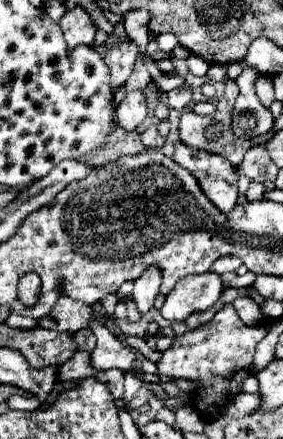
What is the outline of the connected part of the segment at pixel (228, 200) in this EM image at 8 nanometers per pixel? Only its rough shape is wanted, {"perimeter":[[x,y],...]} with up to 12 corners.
{"perimeter":[[177,146],[215,208],[229,214],[237,202],[237,174],[217,154]]}

